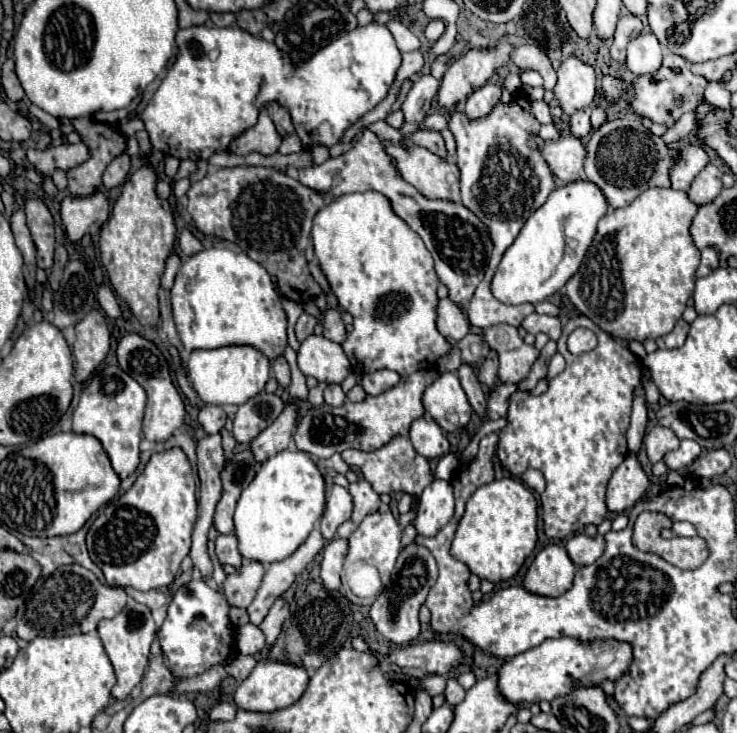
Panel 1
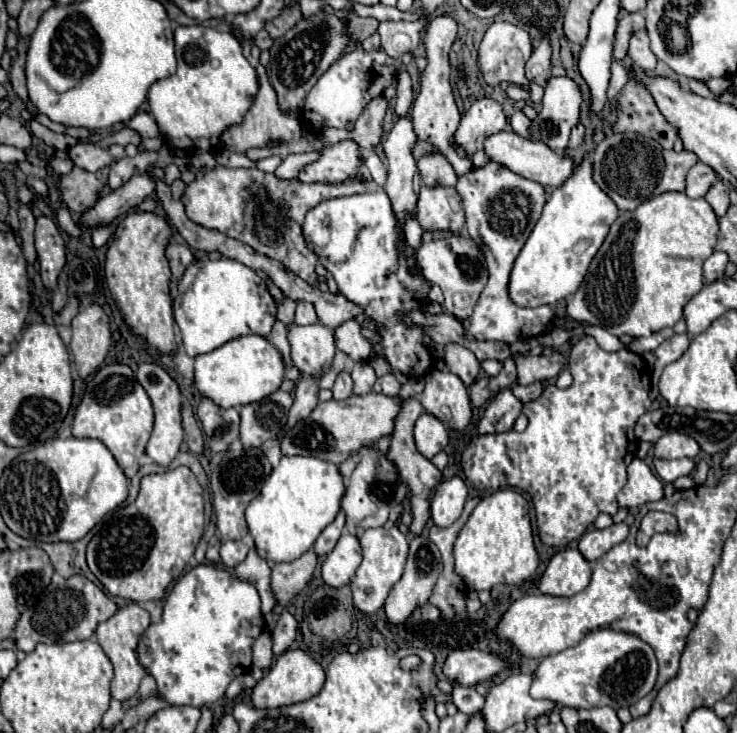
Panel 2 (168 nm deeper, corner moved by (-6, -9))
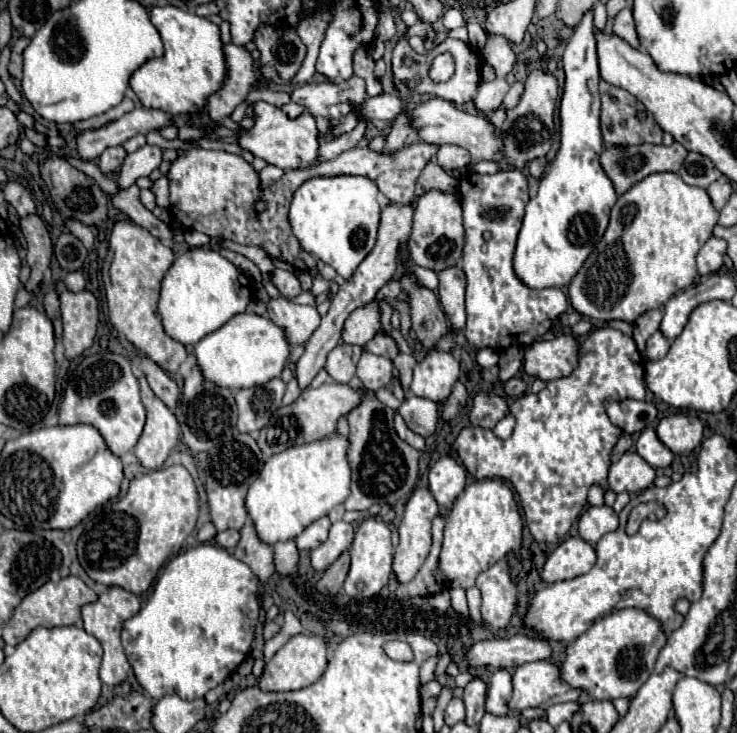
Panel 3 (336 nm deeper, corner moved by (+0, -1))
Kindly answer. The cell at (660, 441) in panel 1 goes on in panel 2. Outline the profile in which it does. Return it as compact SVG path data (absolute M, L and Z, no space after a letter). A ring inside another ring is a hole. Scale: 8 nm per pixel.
M665 434L655 444L655 458L671 460L671 458L697 458L701 452L699 444L687 434Z

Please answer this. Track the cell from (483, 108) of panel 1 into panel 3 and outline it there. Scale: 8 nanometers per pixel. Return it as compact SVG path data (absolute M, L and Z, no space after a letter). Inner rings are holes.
M453 144L441 146L441 148L439 148L439 154L437 154L437 164L439 164L443 170L447 170L447 172L465 168L465 166L469 164L469 160L471 160L469 152L467 152L465 148L453 146Z

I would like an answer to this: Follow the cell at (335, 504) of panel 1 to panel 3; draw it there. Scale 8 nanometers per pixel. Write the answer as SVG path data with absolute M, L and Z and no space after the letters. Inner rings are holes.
M327 516L321 518L321 520L317 520L317 522L313 522L311 526L307 526L301 532L301 536L295 538L297 548L299 550L313 550L313 548L317 548L321 542L325 542L325 538L329 534L329 526L331 526L331 522L329 522Z

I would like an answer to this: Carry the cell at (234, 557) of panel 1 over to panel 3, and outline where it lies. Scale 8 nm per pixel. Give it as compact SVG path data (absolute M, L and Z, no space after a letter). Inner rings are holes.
M223 530L215 536L215 542L225 550L233 550L239 542L239 532L237 530Z

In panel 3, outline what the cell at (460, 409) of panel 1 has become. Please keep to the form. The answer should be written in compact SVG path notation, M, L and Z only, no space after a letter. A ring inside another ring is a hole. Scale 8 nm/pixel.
M429 348L425 356L415 364L409 390L415 396L423 396L433 402L443 402L451 394L459 372L459 362L449 352Z

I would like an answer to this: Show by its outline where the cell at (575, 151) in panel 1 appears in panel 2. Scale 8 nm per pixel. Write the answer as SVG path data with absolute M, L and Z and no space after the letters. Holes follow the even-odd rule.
M503 130L499 134L493 134L485 140L485 152L491 160L499 162L501 166L507 166L509 170L513 170L515 174L523 176L523 178L529 178L529 180L535 180L543 186L561 186L563 182L567 182L567 178L571 178L573 170L575 170L575 162L571 156L567 156L565 152L555 152L551 150L549 146L543 146L543 142L533 142L533 140L527 140L527 138L521 138L517 136L515 132L511 130Z

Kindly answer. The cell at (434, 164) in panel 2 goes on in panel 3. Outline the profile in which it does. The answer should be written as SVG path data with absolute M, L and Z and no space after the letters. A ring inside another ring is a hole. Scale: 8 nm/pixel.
M429 162L417 178L415 194L421 196L429 190L441 190L447 194L455 194L457 192L457 180L451 178L437 162Z

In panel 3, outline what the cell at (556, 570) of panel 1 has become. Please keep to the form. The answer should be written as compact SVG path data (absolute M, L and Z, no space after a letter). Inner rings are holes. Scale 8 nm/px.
M575 536L565 540L553 554L547 558L541 578L545 582L561 582L581 574L587 574L595 566L595 548L583 538Z

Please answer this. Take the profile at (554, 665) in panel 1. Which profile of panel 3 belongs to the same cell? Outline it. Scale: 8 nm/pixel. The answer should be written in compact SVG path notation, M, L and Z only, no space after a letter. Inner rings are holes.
M625 608L625 610L617 610L613 614L607 614L603 618L599 618L583 636L579 636L575 642L569 644L567 648L567 658L561 664L561 676L569 686L575 688L583 688L585 692L589 692L593 698L597 700L615 700L615 698L629 698L635 696L635 692L639 690L639 686L649 678L649 674L653 672L657 654L661 650L661 646L665 646L667 642L667 634L663 638L663 626L661 622L657 622L651 614L647 614L641 608Z

